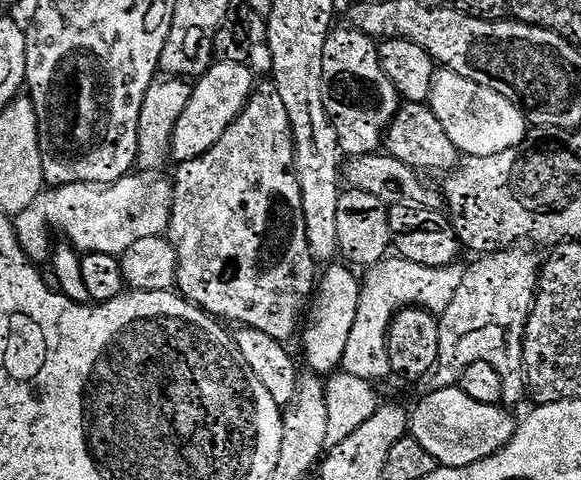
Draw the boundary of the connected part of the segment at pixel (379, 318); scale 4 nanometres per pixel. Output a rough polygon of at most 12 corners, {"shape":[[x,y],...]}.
{"shape":[[389,257],[361,283],[357,327],[390,325],[400,309],[440,315],[458,278]]}

